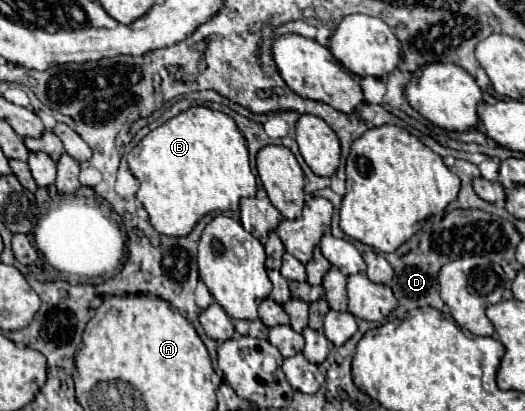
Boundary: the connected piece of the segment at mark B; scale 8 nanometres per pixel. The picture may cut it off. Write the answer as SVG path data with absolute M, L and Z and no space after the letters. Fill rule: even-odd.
M191 107L145 135L135 151L137 153L131 161L131 171L141 183L137 199L149 213L149 223L161 235L185 237L203 215L213 211L237 211L243 197L255 197L257 183L249 167L245 139L241 133L237 133L233 119L221 111L213 111L209 107Z

